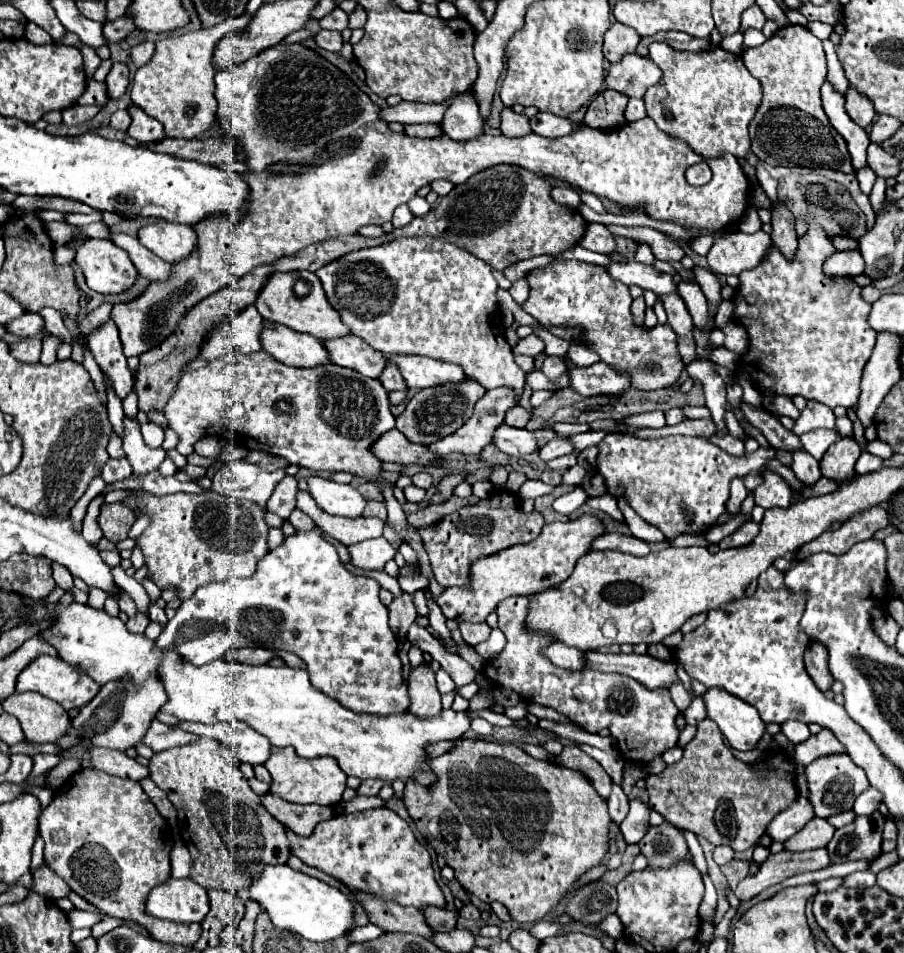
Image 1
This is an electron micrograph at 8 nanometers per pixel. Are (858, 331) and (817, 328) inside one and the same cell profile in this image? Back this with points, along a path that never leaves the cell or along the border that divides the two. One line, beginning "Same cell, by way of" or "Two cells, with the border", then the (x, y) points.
Same cell, by way of (834, 341)

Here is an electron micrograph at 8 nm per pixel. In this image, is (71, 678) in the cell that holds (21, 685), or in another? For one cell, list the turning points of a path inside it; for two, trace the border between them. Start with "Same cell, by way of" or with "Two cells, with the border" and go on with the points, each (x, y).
Same cell, by way of (46, 681)

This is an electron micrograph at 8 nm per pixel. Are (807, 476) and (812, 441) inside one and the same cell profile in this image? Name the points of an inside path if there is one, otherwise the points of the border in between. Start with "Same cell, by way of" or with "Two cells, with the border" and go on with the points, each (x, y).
Two cells, with the border (802, 447), (805, 448), (805, 451), (809, 452), (809, 455), (814, 456), (814, 458), (816, 458), (816, 460), (819, 461)

